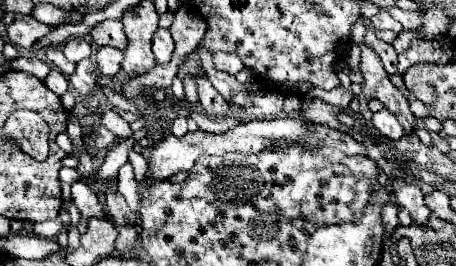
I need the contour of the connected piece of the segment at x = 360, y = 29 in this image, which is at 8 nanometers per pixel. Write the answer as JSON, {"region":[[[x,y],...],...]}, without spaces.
{"region":[[[358,17],[358,21],[356,21],[356,23],[352,25],[352,29],[350,29],[350,41],[352,41],[352,43],[356,43],[356,45],[360,47],[360,53],[362,53],[360,69],[362,69],[364,83],[362,83],[362,93],[360,93],[358,97],[354,97],[354,99],[352,99],[352,103],[350,103],[350,105],[352,105],[352,111],[356,111],[356,113],[360,113],[364,119],[368,119],[368,117],[370,117],[368,99],[378,99],[378,101],[382,101],[382,103],[384,103],[384,107],[386,107],[388,111],[392,111],[392,113],[398,117],[398,121],[400,121],[400,125],[402,125],[404,133],[406,133],[406,135],[412,135],[412,133],[418,129],[418,121],[416,121],[416,117],[412,115],[412,111],[410,111],[410,107],[408,107],[408,101],[404,99],[404,95],[402,95],[402,93],[398,93],[398,89],[390,83],[388,73],[384,71],[382,61],[380,61],[380,57],[376,55],[376,51],[372,51],[372,49],[364,43],[364,35],[366,35],[366,31],[368,31],[368,27],[364,25],[362,17]]]}

